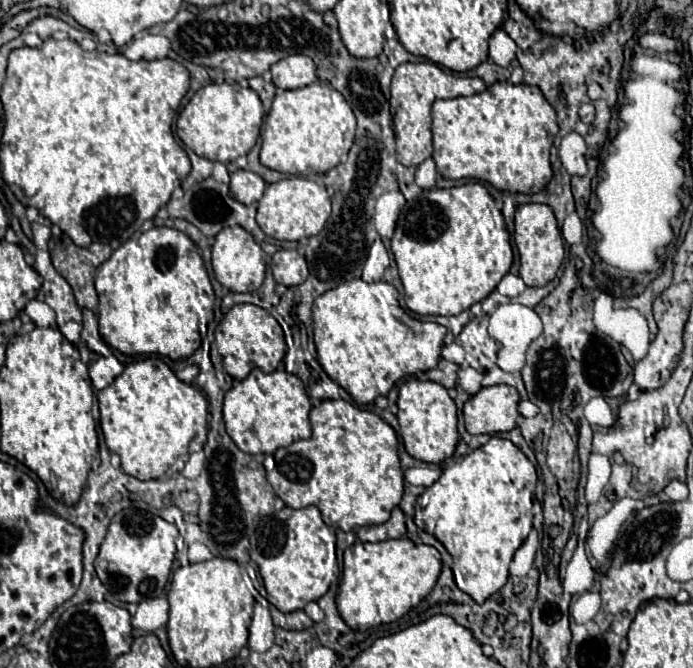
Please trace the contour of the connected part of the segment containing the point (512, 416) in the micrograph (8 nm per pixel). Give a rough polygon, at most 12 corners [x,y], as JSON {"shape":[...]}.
{"shape":[[513,386],[481,388],[463,406],[469,434],[517,426]]}

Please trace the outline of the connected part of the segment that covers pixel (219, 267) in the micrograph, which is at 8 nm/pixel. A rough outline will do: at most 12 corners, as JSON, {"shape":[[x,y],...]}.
{"shape":[[241,226],[215,236],[215,278],[253,292],[265,278],[265,252]]}

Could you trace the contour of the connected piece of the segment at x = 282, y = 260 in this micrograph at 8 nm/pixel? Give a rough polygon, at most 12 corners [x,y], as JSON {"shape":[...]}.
{"shape":[[277,250],[271,272],[277,284],[307,280],[307,262],[297,250]]}

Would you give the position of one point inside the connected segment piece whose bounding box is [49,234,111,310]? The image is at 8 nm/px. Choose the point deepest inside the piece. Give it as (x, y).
(77, 265)

